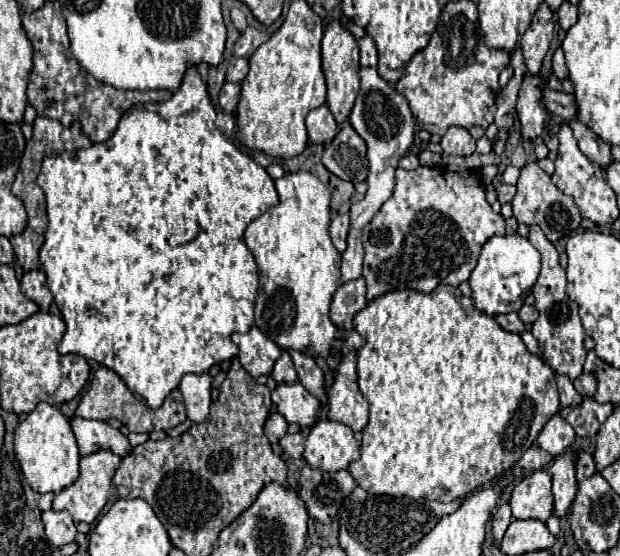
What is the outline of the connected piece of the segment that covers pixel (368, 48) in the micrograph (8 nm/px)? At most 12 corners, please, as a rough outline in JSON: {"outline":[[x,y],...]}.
{"outline":[[373,38],[359,42],[361,66],[377,68],[377,48]]}

